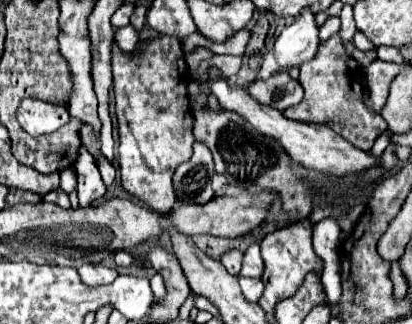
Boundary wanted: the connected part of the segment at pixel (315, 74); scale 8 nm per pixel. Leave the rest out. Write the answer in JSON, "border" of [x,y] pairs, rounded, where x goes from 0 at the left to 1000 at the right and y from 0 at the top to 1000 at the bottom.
{"border":[[[808,108],[799,127],[774,139],[769,176],[731,201],[726,256],[740,281],[740,299],[726,324],[701,330],[692,343],[697,367],[735,373],[735,380],[779,380],[818,404],[828,423],[847,429],[876,466],[896,466],[910,429],[939,398],[939,380],[920,349],[905,349],[881,318],[881,275],[857,269],[857,244],[847,238],[847,164],[857,157],[857,133],[828,133],[823,108]]]}

